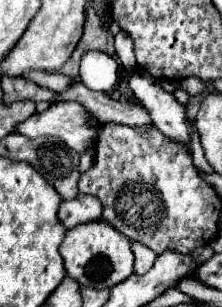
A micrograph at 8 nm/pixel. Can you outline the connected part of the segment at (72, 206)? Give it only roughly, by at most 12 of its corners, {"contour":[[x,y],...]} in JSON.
{"contour":[[79,193],[63,201],[59,219],[65,229],[101,217],[99,201]]}

